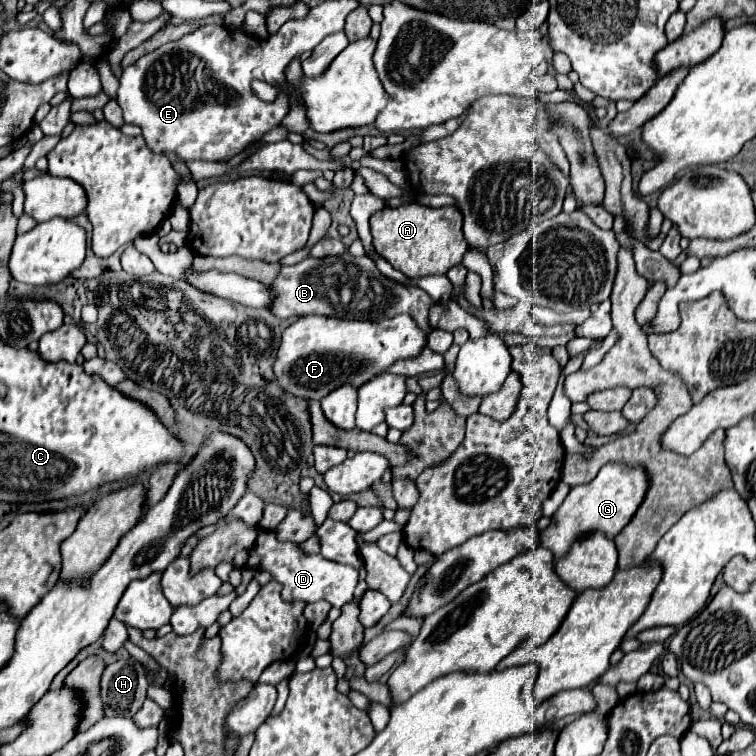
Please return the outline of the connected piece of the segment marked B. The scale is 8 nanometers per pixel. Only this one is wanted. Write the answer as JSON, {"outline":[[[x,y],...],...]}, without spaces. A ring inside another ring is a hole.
{"outline":[[[349,252],[329,258],[305,258],[293,266],[281,266],[277,278],[269,284],[269,290],[275,292],[269,312],[285,320],[291,316],[321,314],[321,316],[339,316],[347,320],[383,320],[395,314],[409,314],[415,318],[421,330],[431,332],[427,324],[427,314],[433,300],[421,288],[409,288],[395,284],[393,280],[381,276],[375,262],[367,256],[355,258]],[[329,288],[335,288],[333,296],[339,296],[339,306],[335,308],[329,300]]]}

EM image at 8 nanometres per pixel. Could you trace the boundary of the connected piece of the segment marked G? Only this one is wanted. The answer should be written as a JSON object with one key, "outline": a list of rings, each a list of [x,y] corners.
{"outline":[[[621,462],[605,464],[597,478],[583,486],[573,486],[559,506],[559,510],[553,514],[553,524],[541,532],[541,546],[553,550],[555,560],[565,556],[569,546],[579,540],[581,536],[589,532],[605,532],[609,538],[615,538],[635,516],[637,508],[645,500],[645,494],[649,490],[649,476],[641,466],[627,466]]]}

